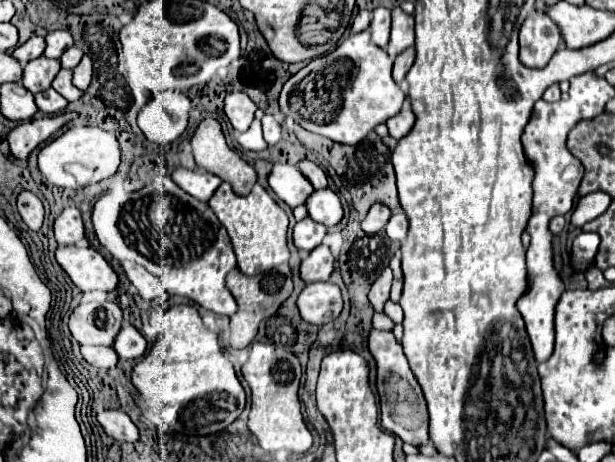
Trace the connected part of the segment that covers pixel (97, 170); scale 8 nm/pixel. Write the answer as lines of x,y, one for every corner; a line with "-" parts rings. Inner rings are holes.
70,127
38,153
38,167
48,183
66,189
80,189
116,173
120,165
120,145
114,133
100,127

